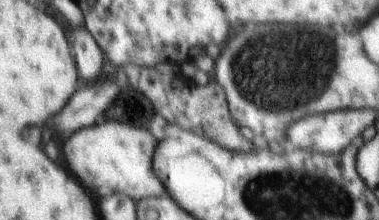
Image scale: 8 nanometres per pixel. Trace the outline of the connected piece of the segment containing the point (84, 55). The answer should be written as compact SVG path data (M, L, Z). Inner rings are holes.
M84 28L74 30L76 36L76 62L80 62L80 78L94 80L102 70L102 54Z

